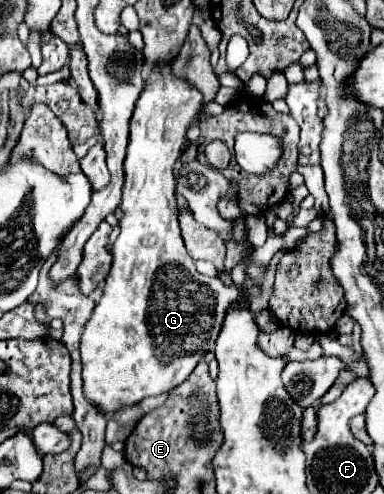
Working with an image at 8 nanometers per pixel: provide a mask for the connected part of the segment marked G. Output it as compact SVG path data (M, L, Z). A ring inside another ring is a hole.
M173 61L171 65L153 65L147 79L145 79L145 89L143 93L139 95L137 99L137 105L135 105L135 111L133 111L133 117L131 117L131 135L129 135L129 147L127 147L127 157L125 157L125 185L123 185L123 201L121 201L121 211L123 211L123 217L121 217L121 233L117 237L117 241L113 243L111 247L111 253L113 253L113 267L107 275L107 281L105 281L105 287L103 287L103 297L101 301L95 305L93 313L91 313L91 319L87 321L85 325L85 331L83 331L83 337L81 337L81 361L83 361L83 391L85 391L85 397L97 405L101 411L105 413L113 413L117 411L119 407L123 405L135 405L139 403L141 399L145 397L151 397L151 395L161 395L165 391L171 391L173 387L181 385L189 375L191 371L197 367L197 363L211 351L215 349L215 341L219 337L219 329L223 327L223 317L227 315L227 309L231 305L231 301L235 301L239 297L239 291L231 285L223 285L219 277L203 277L197 273L195 269L195 259L187 253L185 245L183 245L183 239L181 239L181 233L179 233L179 221L177 221L177 201L175 201L175 177L173 177L173 165L175 161L179 159L179 153L181 149L185 147L187 143L187 133L189 133L189 127L199 119L199 113L201 113L201 103L203 103L203 95L191 85L187 83L185 79L179 79L175 77L173 73Z

